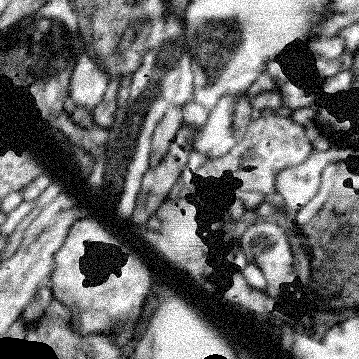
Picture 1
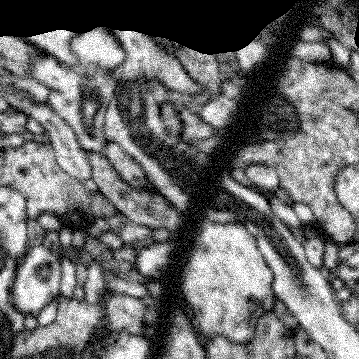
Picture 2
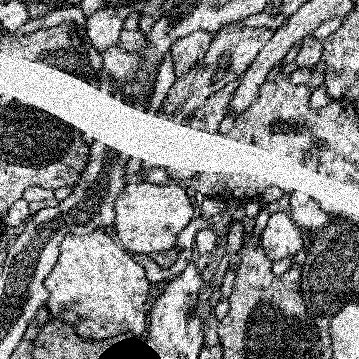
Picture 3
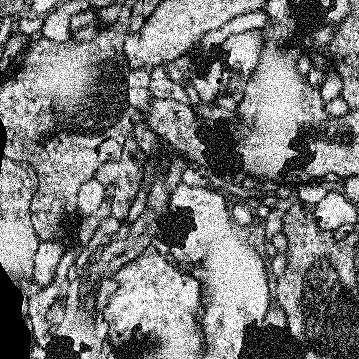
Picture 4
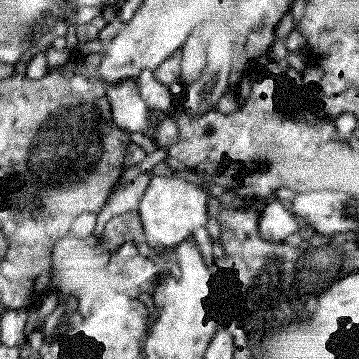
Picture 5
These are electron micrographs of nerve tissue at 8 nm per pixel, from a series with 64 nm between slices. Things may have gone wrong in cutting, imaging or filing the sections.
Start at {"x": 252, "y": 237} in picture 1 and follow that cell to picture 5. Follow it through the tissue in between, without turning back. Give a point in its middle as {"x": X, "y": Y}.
{"x": 276, "y": 225}

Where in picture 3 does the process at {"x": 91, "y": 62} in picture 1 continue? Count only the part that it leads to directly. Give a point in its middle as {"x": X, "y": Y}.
{"x": 102, "y": 28}

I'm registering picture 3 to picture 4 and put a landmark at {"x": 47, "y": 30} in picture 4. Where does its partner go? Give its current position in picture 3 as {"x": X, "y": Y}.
{"x": 7, "y": 16}

